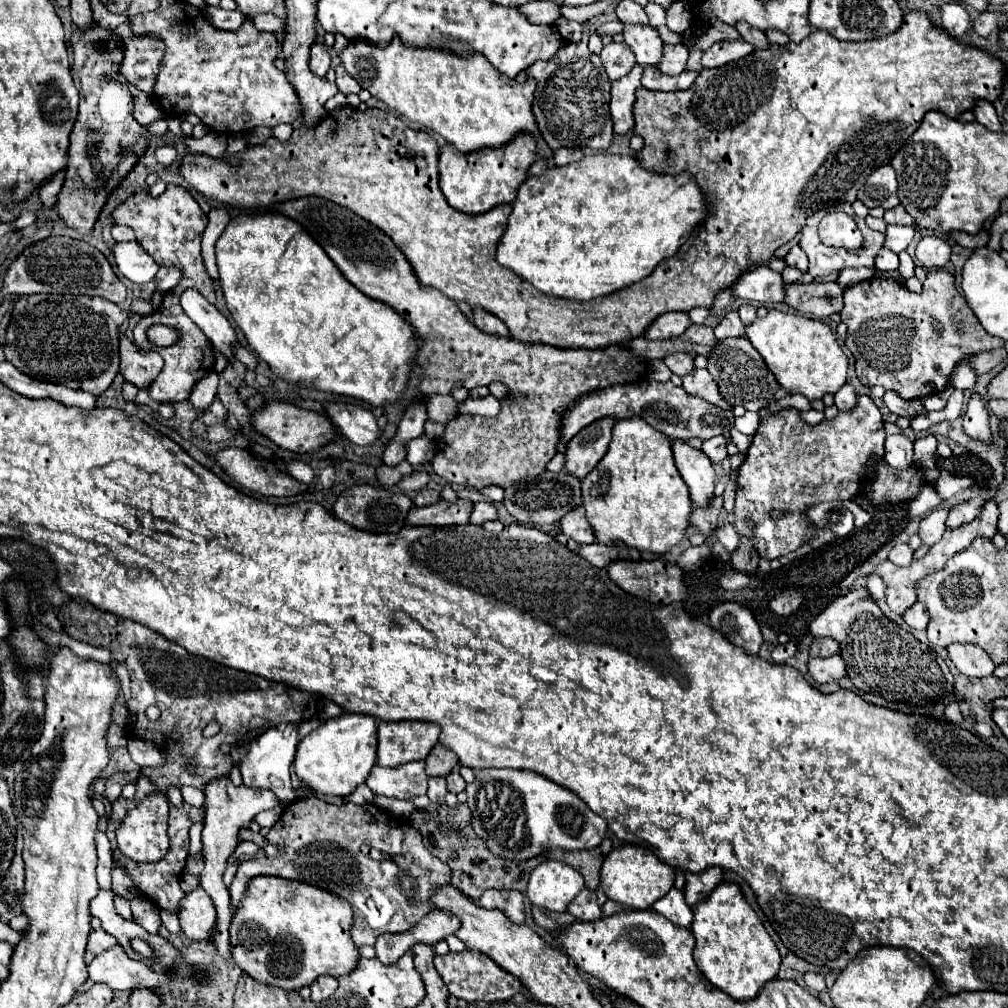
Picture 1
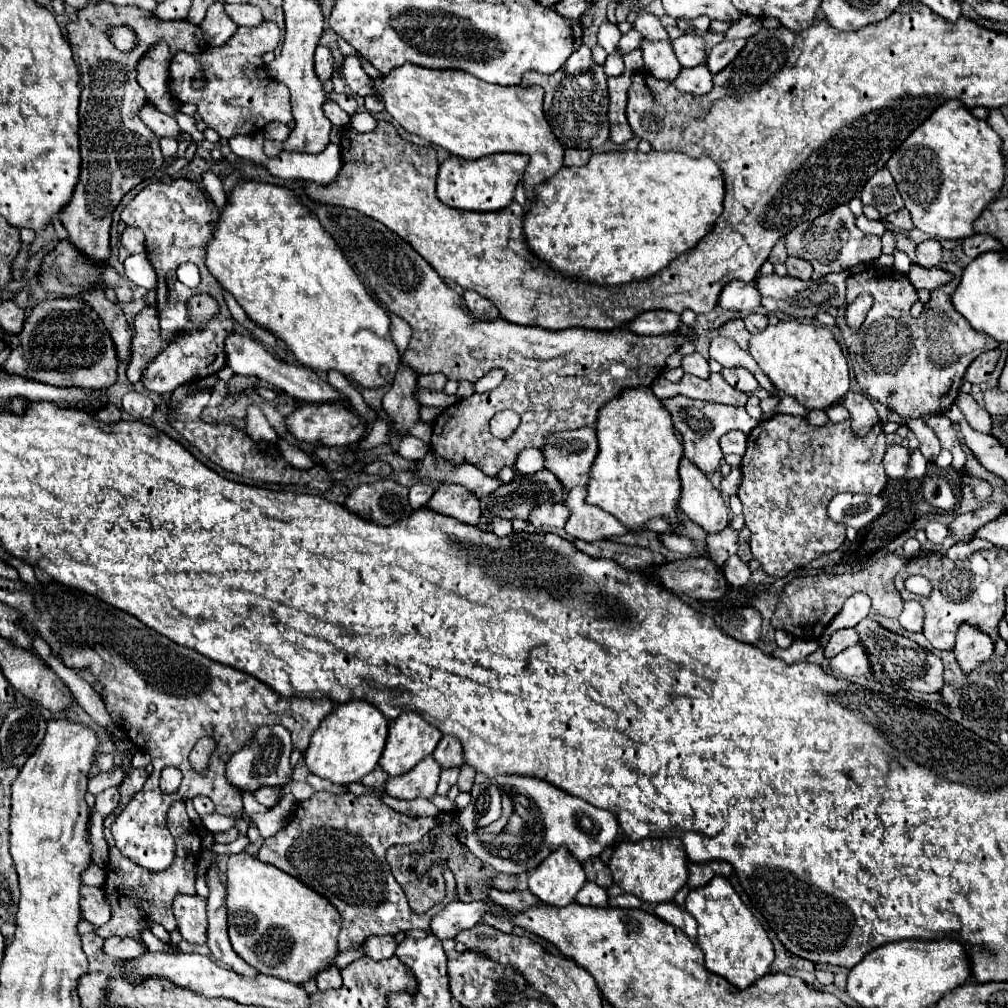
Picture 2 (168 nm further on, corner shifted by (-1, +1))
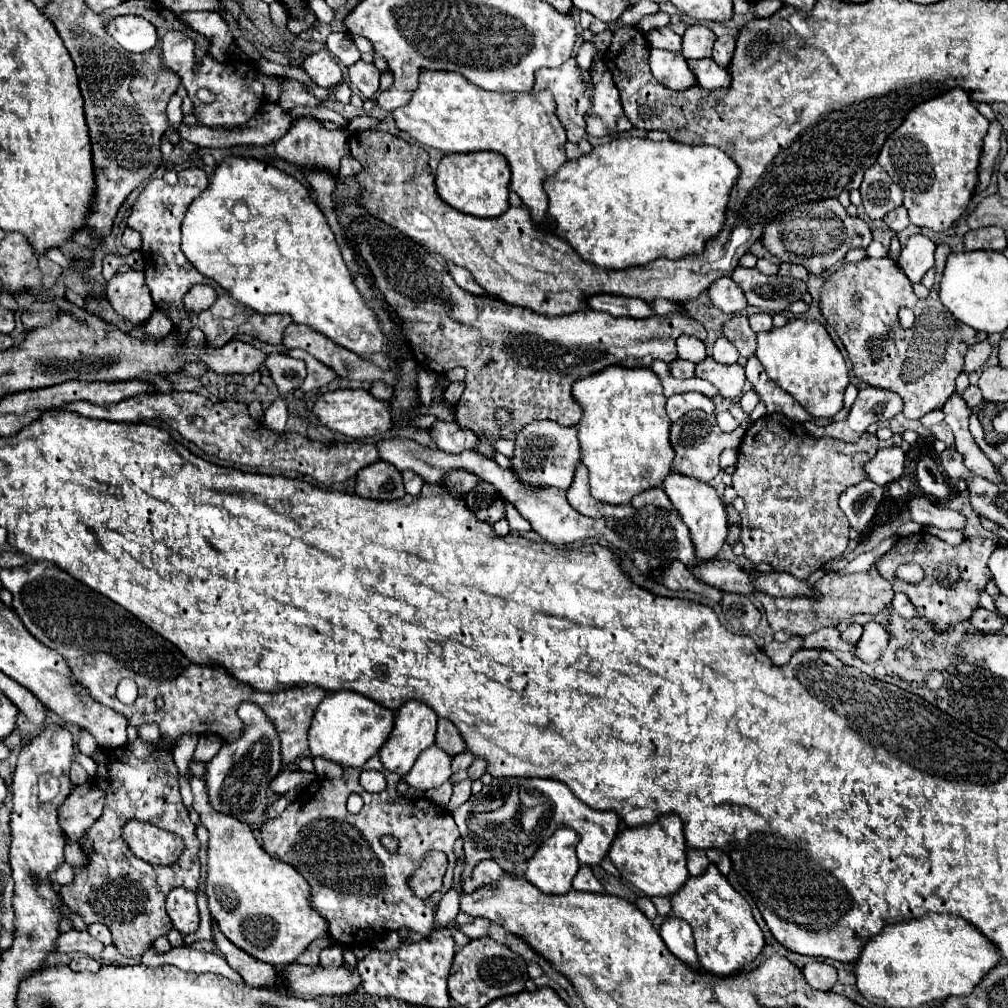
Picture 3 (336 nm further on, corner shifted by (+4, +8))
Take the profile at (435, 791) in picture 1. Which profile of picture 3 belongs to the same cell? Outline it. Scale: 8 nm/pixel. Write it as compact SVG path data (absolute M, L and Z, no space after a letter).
M467 750L461 752L461 754L457 754L457 756L453 756L453 772L457 772L457 770L467 770L471 762L473 762L473 754L467 752Z

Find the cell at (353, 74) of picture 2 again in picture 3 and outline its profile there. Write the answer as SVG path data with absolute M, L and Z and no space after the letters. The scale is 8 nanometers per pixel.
M363 60L349 66L349 80L359 88L361 98L373 98L379 88L379 70L375 64L367 64Z

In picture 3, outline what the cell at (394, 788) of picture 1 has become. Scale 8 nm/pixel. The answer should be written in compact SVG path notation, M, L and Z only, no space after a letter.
M433 744L421 752L409 774L403 776L403 782L425 792L441 786L451 774L451 756Z

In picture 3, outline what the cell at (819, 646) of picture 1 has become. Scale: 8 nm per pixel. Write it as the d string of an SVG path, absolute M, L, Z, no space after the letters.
M849 624L847 630L841 634L841 638L847 640L847 642L851 642L851 644L855 644L861 634L863 634L863 626L861 624Z

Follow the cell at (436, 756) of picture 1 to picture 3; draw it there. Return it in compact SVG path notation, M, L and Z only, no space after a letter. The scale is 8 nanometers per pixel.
M439 718L439 726L437 726L437 736L435 736L435 744L445 750L449 756L455 756L459 752L465 750L465 742L459 734L459 730L455 728L453 722Z

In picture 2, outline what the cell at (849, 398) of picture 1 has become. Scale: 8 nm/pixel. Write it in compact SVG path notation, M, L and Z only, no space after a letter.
M850 391L846 395L846 401L842 401L842 405L850 409L850 429L856 437L864 437L876 423L880 423L874 403L862 393Z

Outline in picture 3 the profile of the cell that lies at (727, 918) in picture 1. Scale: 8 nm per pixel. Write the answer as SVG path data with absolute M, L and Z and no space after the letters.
M709 866L705 874L697 878L691 876L685 882L685 888L673 894L671 900L673 916L687 920L693 928L697 958L705 972L717 976L733 976L761 954L765 940L759 924L751 914L751 906L737 890L733 890L727 878L717 870L717 866Z

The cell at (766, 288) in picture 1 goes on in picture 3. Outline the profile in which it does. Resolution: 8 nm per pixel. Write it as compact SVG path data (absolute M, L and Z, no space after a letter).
M719 278L717 282L713 282L713 286L709 288L709 298L713 306L727 314L737 314L743 308L747 308L741 288L731 278Z

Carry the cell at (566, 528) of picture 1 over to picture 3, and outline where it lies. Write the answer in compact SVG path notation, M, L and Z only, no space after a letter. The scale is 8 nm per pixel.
M583 462L577 464L573 484L567 490L567 500L577 512L589 518L629 518L637 512L633 506L609 506L605 502L597 502L589 494L589 480L587 480L587 470Z

